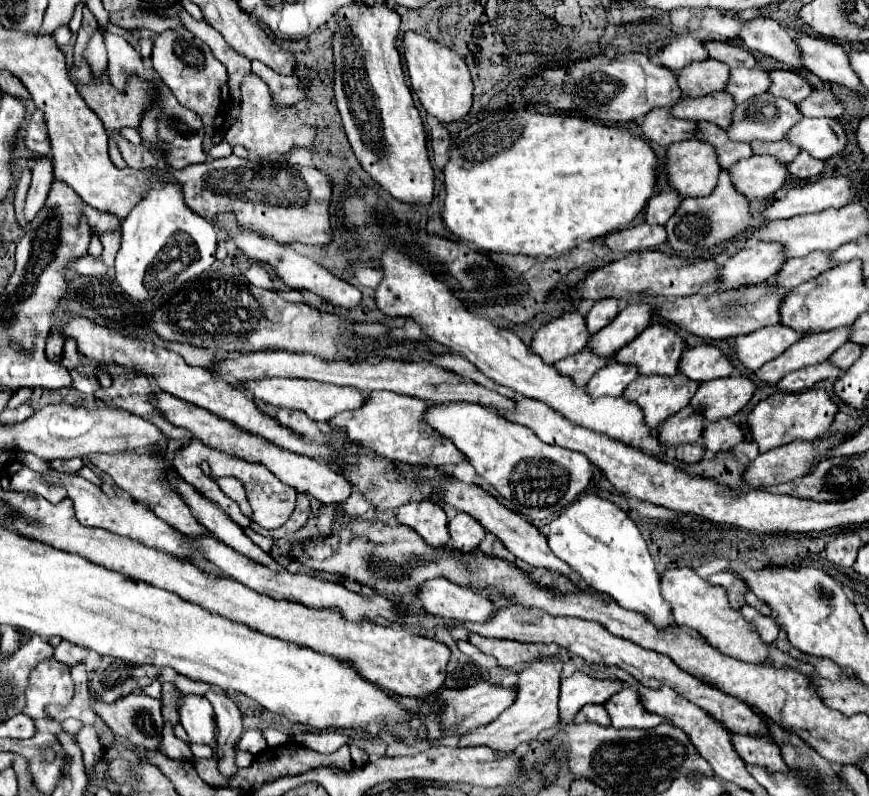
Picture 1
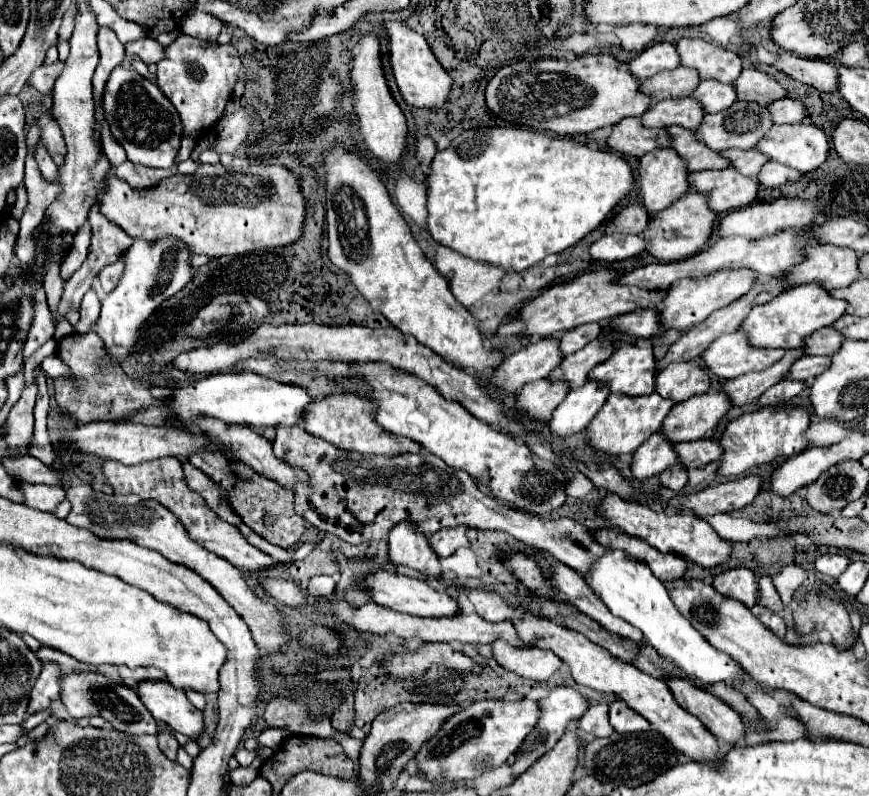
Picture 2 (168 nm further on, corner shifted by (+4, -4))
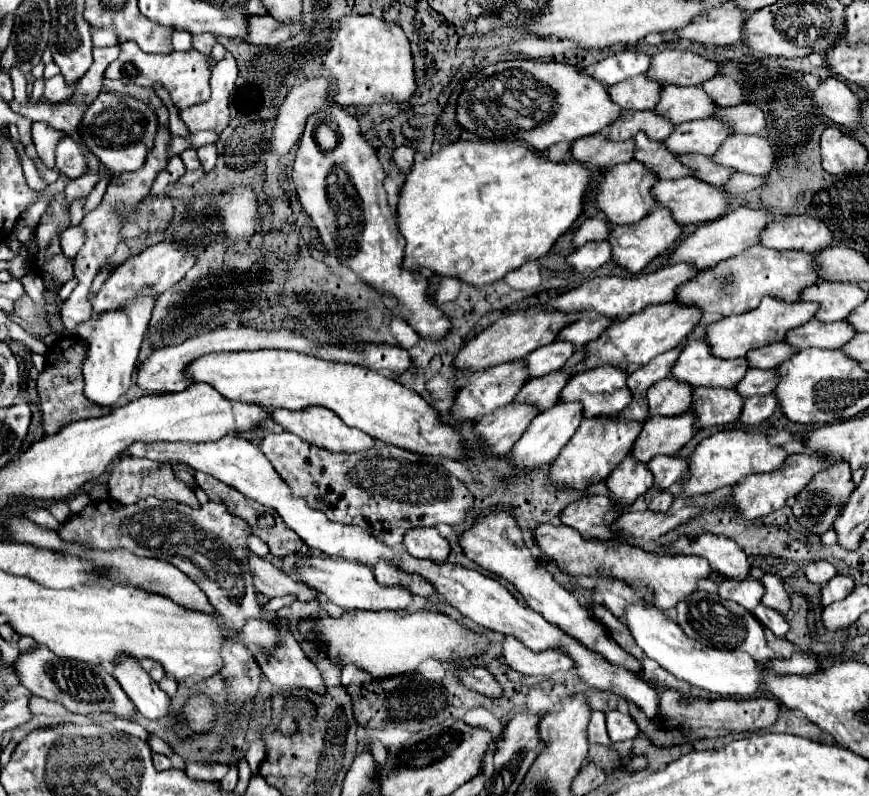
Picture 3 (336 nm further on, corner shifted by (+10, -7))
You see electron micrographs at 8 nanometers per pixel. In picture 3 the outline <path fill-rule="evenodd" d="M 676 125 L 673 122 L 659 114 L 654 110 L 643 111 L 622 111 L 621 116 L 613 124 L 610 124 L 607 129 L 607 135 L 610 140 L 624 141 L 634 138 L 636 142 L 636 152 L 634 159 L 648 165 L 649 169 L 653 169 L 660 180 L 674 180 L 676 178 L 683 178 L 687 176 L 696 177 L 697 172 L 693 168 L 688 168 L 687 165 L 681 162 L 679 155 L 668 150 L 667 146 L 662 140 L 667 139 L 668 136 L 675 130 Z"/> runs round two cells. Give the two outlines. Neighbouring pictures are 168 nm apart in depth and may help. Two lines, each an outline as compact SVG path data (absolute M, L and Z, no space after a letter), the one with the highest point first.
M654 110L622 111L621 116L607 129L610 140L624 141L642 131L651 140L665 140L675 130L673 122Z
M645 132L635 135L636 152L634 159L648 165L653 169L660 180L674 180L687 176L696 177L697 172L693 168L681 162L679 155L668 150L663 141L651 140Z

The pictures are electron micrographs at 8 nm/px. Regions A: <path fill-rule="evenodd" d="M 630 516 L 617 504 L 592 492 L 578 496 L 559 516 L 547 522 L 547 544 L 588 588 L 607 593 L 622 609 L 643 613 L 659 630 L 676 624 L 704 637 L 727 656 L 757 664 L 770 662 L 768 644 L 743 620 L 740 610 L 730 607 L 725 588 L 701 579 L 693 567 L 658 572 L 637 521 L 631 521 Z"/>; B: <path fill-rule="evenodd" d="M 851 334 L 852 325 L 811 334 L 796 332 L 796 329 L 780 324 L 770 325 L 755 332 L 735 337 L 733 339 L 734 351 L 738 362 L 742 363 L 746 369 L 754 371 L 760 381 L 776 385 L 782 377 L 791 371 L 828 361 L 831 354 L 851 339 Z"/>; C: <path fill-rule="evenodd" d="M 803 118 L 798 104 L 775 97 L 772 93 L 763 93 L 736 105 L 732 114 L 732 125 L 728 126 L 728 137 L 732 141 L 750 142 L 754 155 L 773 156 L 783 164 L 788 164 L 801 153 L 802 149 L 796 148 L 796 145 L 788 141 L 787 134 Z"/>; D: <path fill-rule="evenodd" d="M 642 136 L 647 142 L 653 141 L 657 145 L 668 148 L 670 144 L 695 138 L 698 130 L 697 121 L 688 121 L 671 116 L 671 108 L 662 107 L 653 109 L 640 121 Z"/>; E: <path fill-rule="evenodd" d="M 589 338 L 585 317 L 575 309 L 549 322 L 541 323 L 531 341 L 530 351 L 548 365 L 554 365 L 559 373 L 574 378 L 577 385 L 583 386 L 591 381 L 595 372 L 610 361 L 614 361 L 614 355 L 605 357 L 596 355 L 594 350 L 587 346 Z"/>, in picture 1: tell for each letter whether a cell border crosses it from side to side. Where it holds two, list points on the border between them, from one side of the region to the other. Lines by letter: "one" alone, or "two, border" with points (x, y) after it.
A: two, border (661, 573), (659, 575), (660, 593), (670, 608), (671, 621), (673, 623)
B: two, border (804, 335), (779, 355), (754, 372)
C: two, border (786, 138), (783, 137), (774, 141), (755, 139), (750, 142)
D: one
E: two, border (586, 346), (561, 360), (557, 360), (553, 364)

